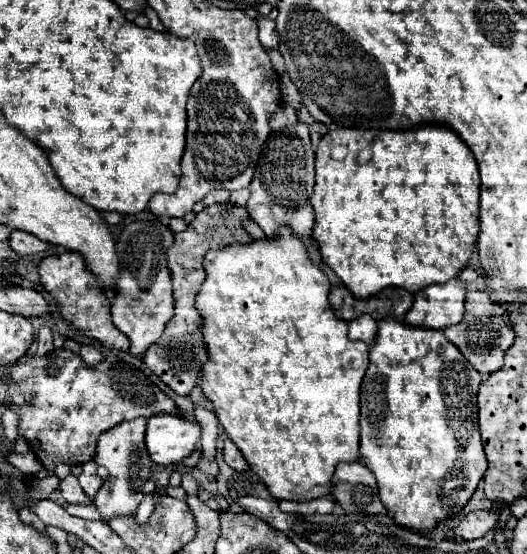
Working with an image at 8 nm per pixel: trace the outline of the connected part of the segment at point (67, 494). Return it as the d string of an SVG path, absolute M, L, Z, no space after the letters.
M73 475L65 477L65 479L61 481L59 489L61 489L63 499L65 499L67 503L81 503L81 505L89 505L89 503L91 503L91 499L83 493L77 477L73 477Z

